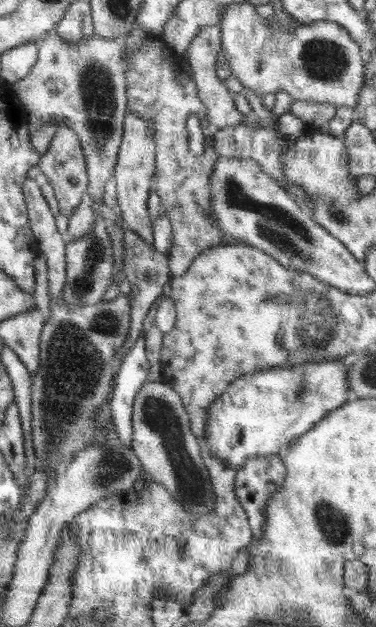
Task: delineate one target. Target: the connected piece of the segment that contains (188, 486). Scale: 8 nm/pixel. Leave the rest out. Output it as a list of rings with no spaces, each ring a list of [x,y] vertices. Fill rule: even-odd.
[[[161,381],[146,382],[141,386],[134,399],[132,409],[133,453],[140,461],[142,471],[148,473],[157,483],[163,484],[167,491],[193,515],[211,513],[216,506],[215,494],[209,479],[206,465],[200,454],[199,437],[190,430],[190,415],[185,411],[180,395]]]

